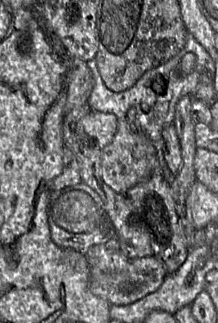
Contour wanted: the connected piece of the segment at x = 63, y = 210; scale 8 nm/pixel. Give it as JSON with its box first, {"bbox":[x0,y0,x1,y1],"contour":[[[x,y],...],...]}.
{"bbox":[47,182,116,253],"contour":[[[83,182],[51,191],[47,206],[48,223],[53,242],[63,249],[85,253],[95,245],[116,236],[100,195]]]}

